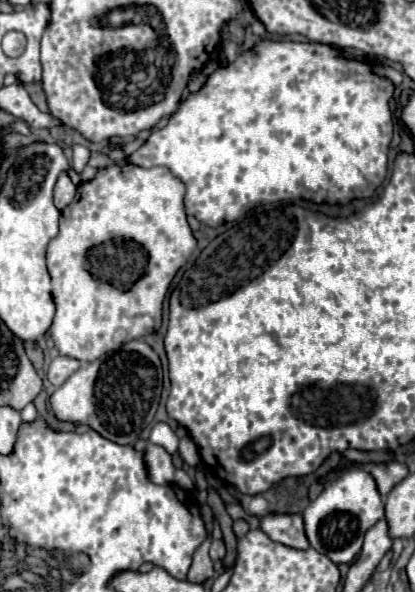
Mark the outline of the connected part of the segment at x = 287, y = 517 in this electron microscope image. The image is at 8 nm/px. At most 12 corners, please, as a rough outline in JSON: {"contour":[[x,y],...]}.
{"contour":[[265,514],[259,518],[273,542],[309,548],[299,514]]}

